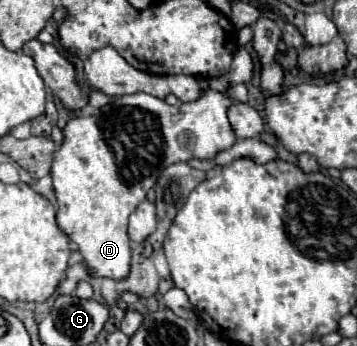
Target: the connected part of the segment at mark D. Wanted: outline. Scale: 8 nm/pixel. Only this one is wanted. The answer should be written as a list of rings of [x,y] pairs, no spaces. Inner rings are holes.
[[[206,91],[192,103],[168,105],[164,99],[148,93],[116,97],[112,105],[100,109],[98,115],[74,117],[64,129],[64,143],[54,153],[52,181],[58,201],[56,223],[78,245],[92,277],[124,279],[130,273],[130,239],[126,233],[130,213],[146,199],[146,191],[156,183],[160,171],[172,163],[196,159],[214,159],[220,151],[236,143],[236,135],[226,117],[232,101],[224,93]]]

